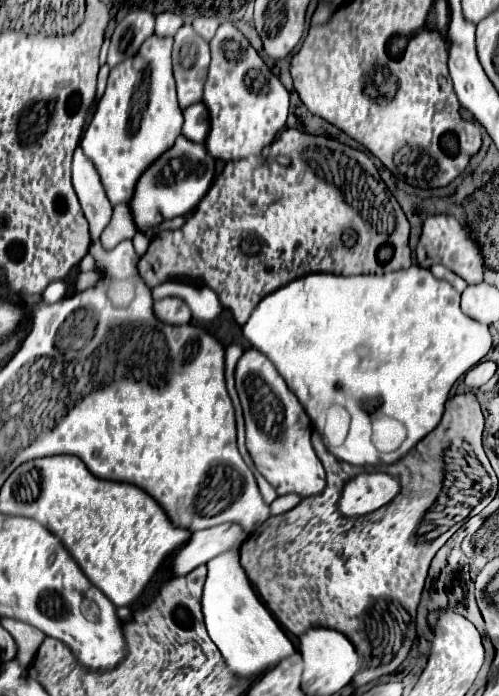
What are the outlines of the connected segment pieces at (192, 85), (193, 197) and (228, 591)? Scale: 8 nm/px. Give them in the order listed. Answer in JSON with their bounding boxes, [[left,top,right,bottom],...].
[[172,25,210,109],[128,137,216,233],[201,550,294,677]]

